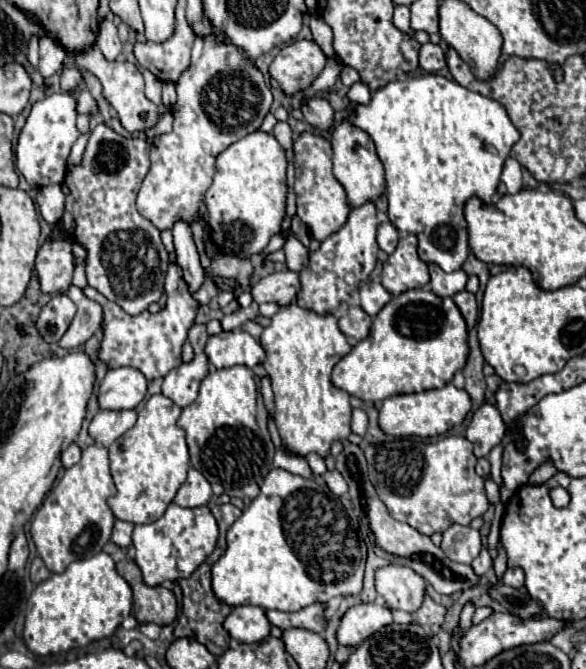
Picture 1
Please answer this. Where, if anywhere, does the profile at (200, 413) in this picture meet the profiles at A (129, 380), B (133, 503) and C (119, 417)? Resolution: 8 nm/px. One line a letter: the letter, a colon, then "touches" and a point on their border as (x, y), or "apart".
A: apart
B: touches (185, 437)
C: apart

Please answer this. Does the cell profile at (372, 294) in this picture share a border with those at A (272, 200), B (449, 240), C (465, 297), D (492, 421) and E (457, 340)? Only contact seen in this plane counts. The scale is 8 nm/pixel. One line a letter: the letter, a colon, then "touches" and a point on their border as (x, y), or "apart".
A: apart
B: apart
C: apart
D: apart
E: touches (382, 307)

